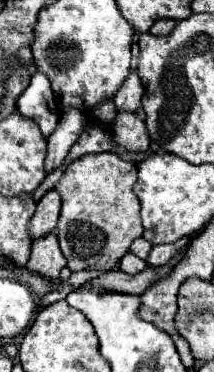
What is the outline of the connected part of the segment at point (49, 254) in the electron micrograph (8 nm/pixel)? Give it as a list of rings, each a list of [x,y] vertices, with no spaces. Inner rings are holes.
[[[54,234],[32,242],[32,254],[26,264],[30,272],[36,272],[38,276],[48,280],[60,280],[60,270],[64,266],[66,266],[66,260],[64,260],[64,254],[60,252],[58,238]]]

